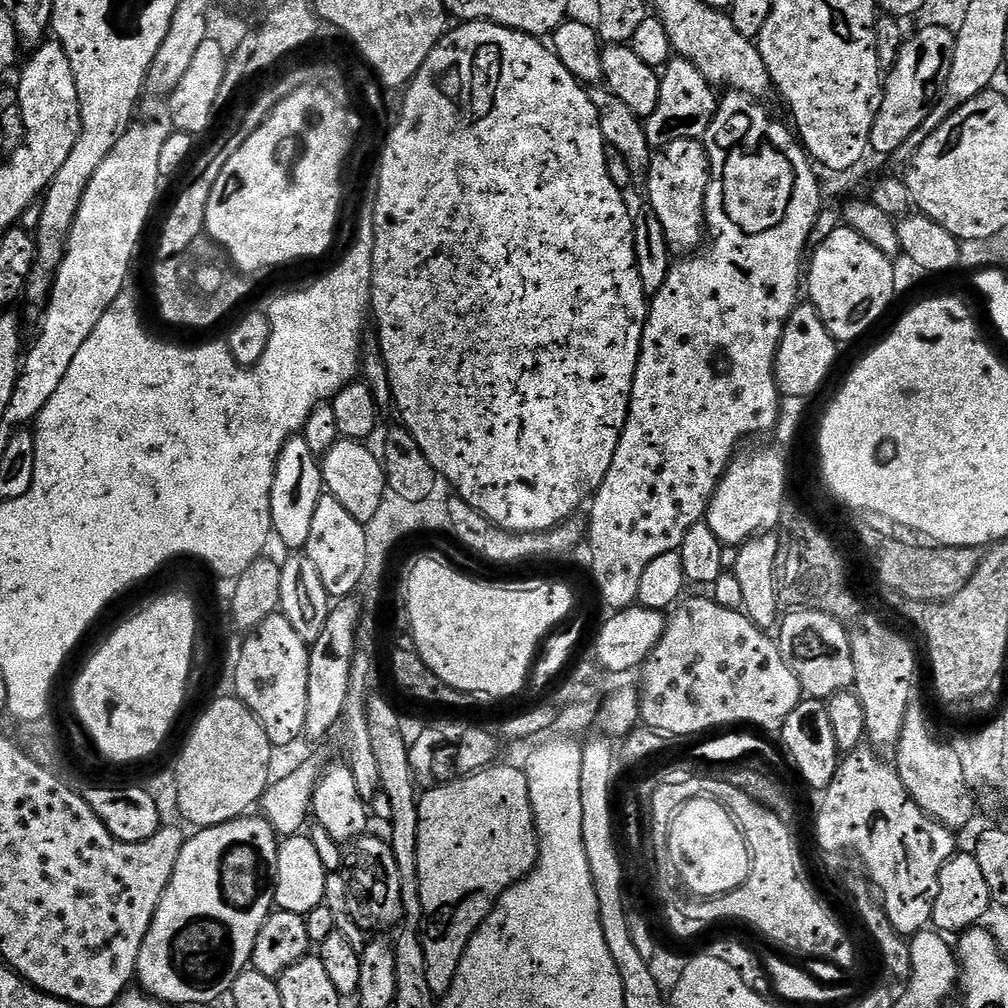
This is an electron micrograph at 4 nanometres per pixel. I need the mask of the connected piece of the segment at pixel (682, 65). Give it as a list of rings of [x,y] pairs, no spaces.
[[[679,58],[669,60],[660,78],[658,106],[654,114],[643,121],[649,144],[657,149],[679,140],[700,140],[714,118],[717,103],[717,89],[690,61]]]

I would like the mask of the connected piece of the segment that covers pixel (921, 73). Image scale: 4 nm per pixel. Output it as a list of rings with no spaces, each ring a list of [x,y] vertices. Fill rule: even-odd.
[[[938,26],[921,27],[917,31],[903,41],[897,60],[883,81],[884,97],[870,134],[870,148],[873,153],[896,152],[898,146],[902,146],[902,142],[906,142],[906,138],[910,138],[910,134],[918,130],[918,126],[922,126],[926,114],[930,114],[932,105],[940,96],[946,74],[950,74],[955,35],[948,29],[939,29]]]

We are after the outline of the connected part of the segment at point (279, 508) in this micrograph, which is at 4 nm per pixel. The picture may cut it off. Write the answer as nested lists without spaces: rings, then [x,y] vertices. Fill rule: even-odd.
[[[303,435],[293,436],[286,442],[286,446],[282,446],[270,494],[270,510],[275,539],[280,539],[286,547],[292,548],[288,550],[303,550],[310,538],[314,510],[326,492],[320,466],[321,461],[310,450],[310,446],[306,446]]]

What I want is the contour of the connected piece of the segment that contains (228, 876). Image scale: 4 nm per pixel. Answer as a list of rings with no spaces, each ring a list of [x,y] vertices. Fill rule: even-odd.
[[[245,814],[238,820],[231,820],[213,828],[199,829],[189,835],[184,841],[182,850],[178,854],[178,862],[174,862],[174,874],[170,874],[170,882],[162,894],[162,902],[158,902],[158,910],[152,919],[150,930],[142,942],[142,950],[138,954],[135,979],[140,980],[139,987],[155,1000],[160,1000],[166,1006],[172,1004],[212,1004],[229,995],[244,969],[249,967],[254,954],[254,942],[258,942],[258,930],[266,922],[266,918],[274,910],[276,903],[276,867],[278,866],[278,837],[276,831],[268,825],[268,821],[260,814]]]

